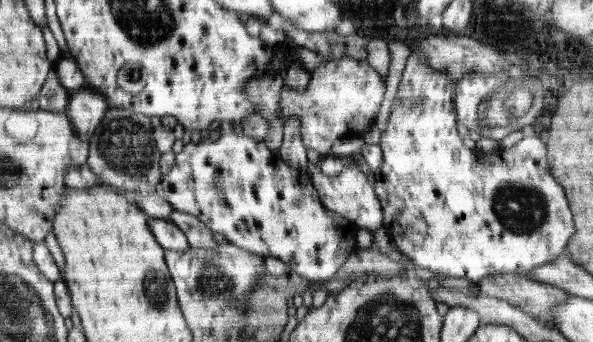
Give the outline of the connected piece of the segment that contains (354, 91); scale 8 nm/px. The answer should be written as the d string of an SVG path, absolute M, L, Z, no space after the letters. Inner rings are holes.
M351 55L331 59L310 73L311 79L303 92L287 84L281 89L278 101L283 123L289 116L299 118L299 136L307 150L316 150L321 158L331 154L331 146L339 138L362 138L375 126L377 113L385 98L387 87L381 73L369 63Z

